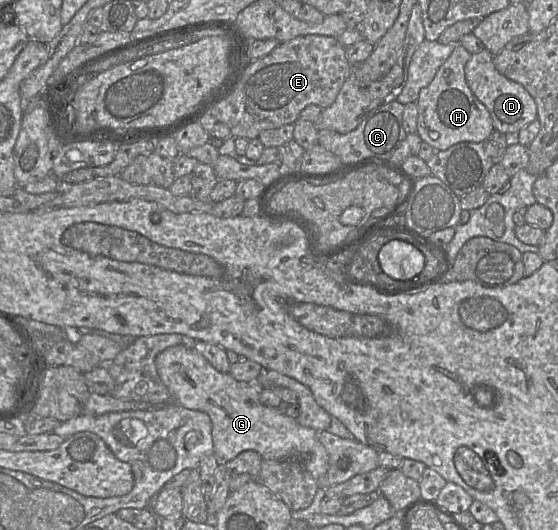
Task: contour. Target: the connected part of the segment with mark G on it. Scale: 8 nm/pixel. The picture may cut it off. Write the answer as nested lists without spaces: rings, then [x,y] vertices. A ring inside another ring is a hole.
[[[183,345],[172,346],[159,353],[155,365],[174,403],[190,410],[205,412],[209,416],[212,423],[213,454],[220,462],[228,462],[247,450],[256,451],[266,460],[296,459],[317,481],[318,487],[322,486],[329,468],[329,455],[319,440],[319,432],[302,426],[296,419],[282,414],[278,408],[263,405],[260,401],[260,388],[255,383],[240,382],[229,373],[219,372],[194,348]]]

